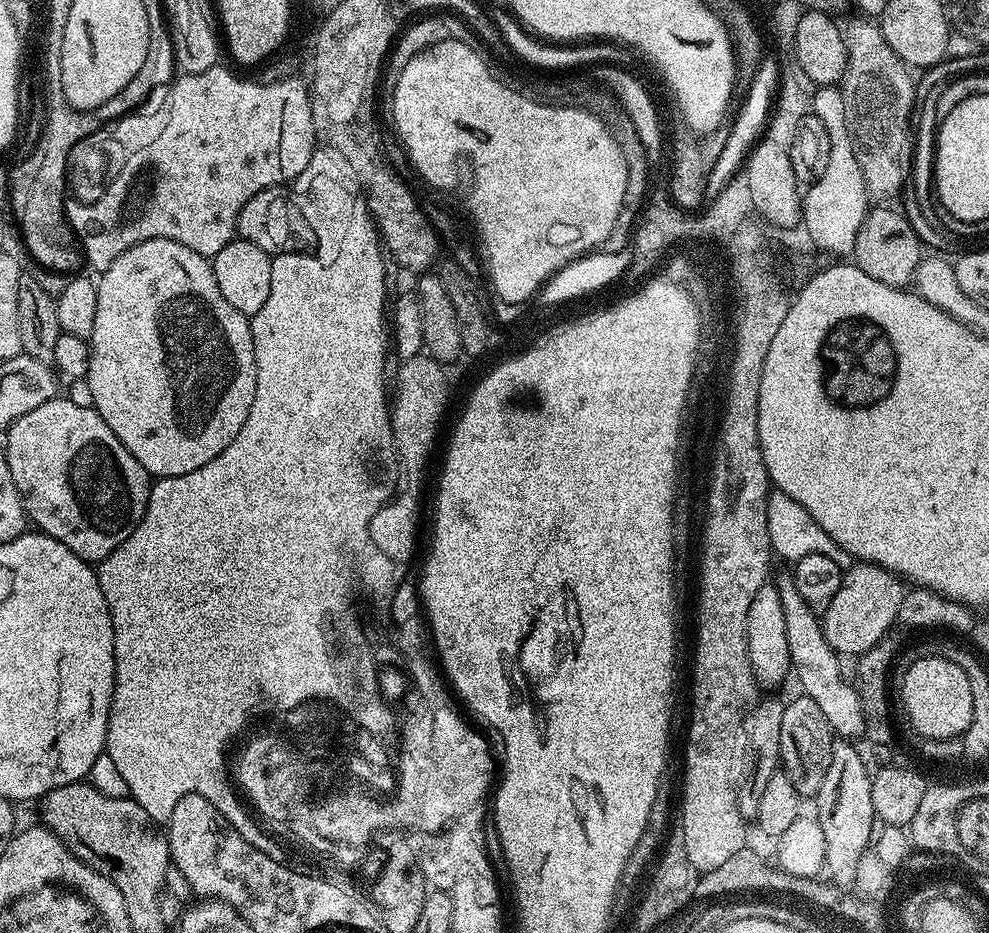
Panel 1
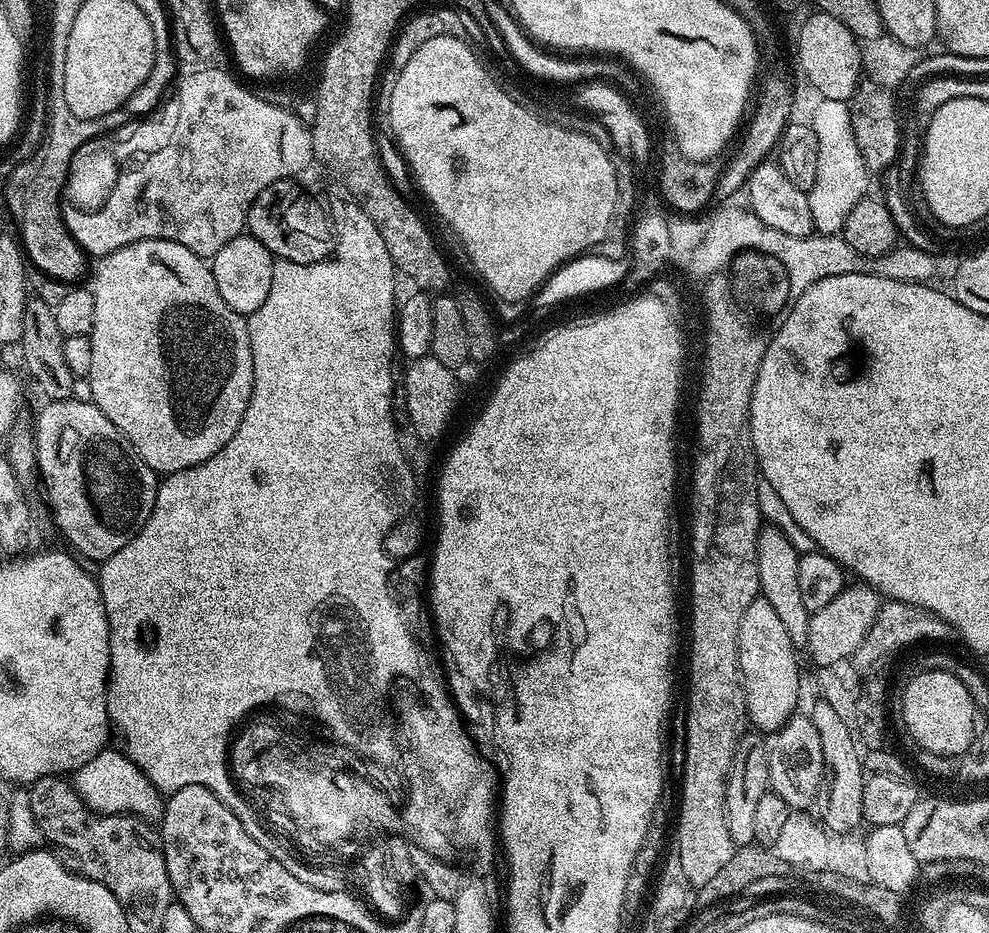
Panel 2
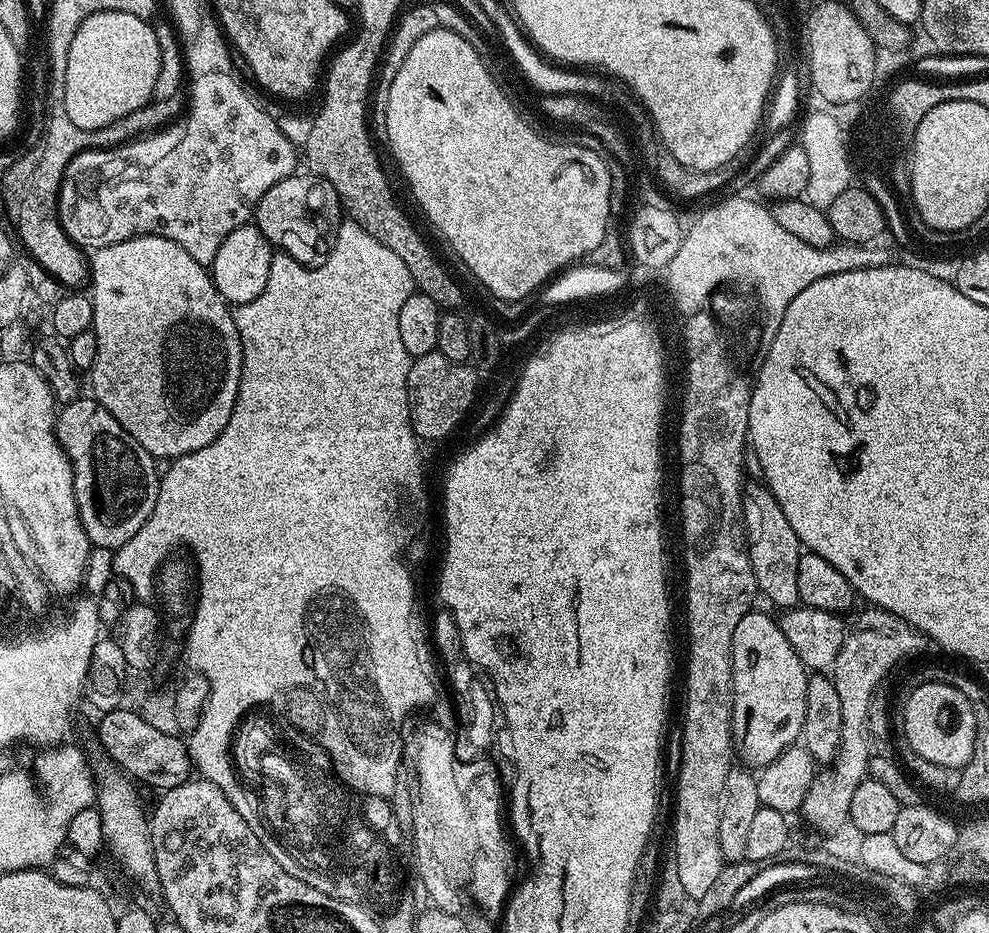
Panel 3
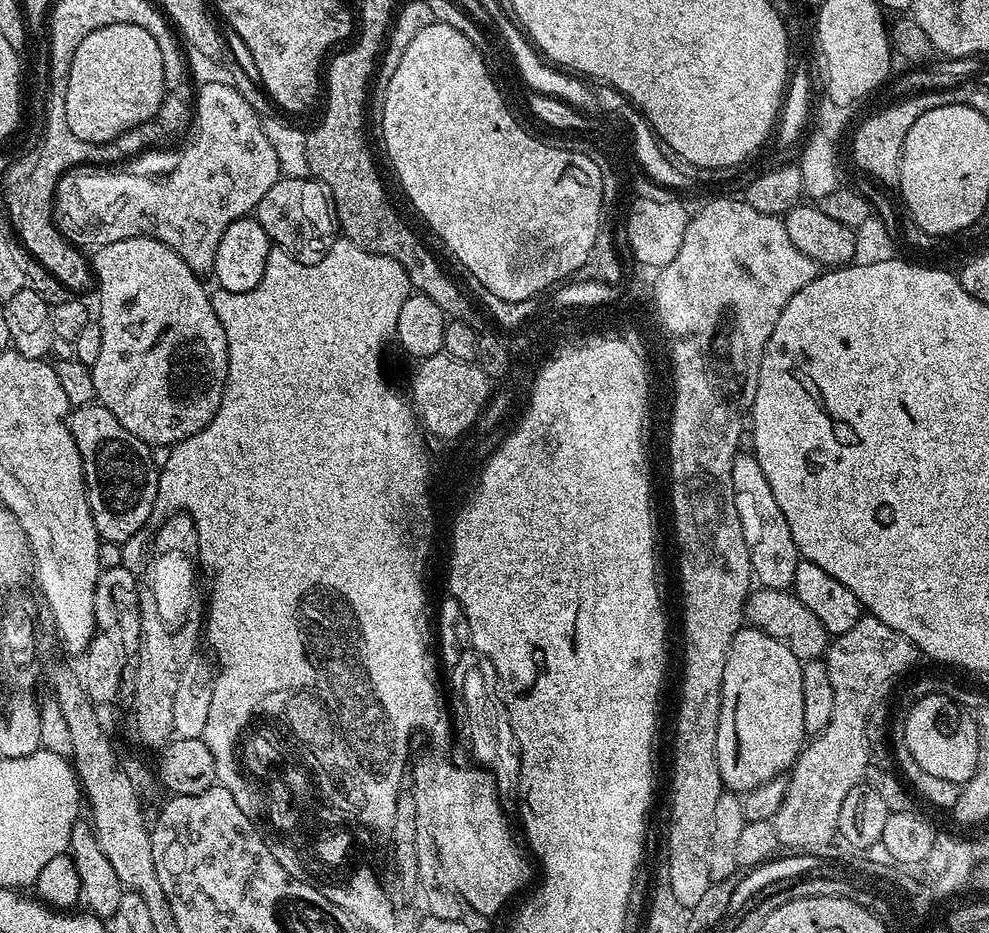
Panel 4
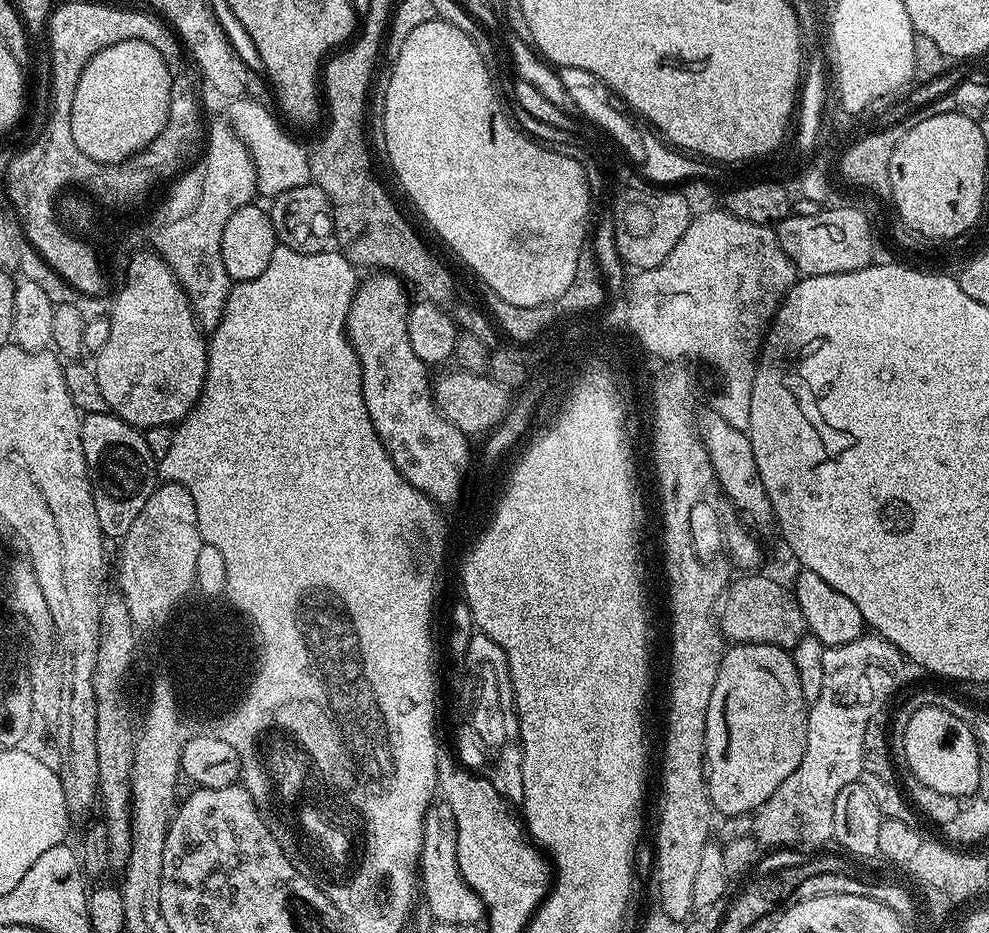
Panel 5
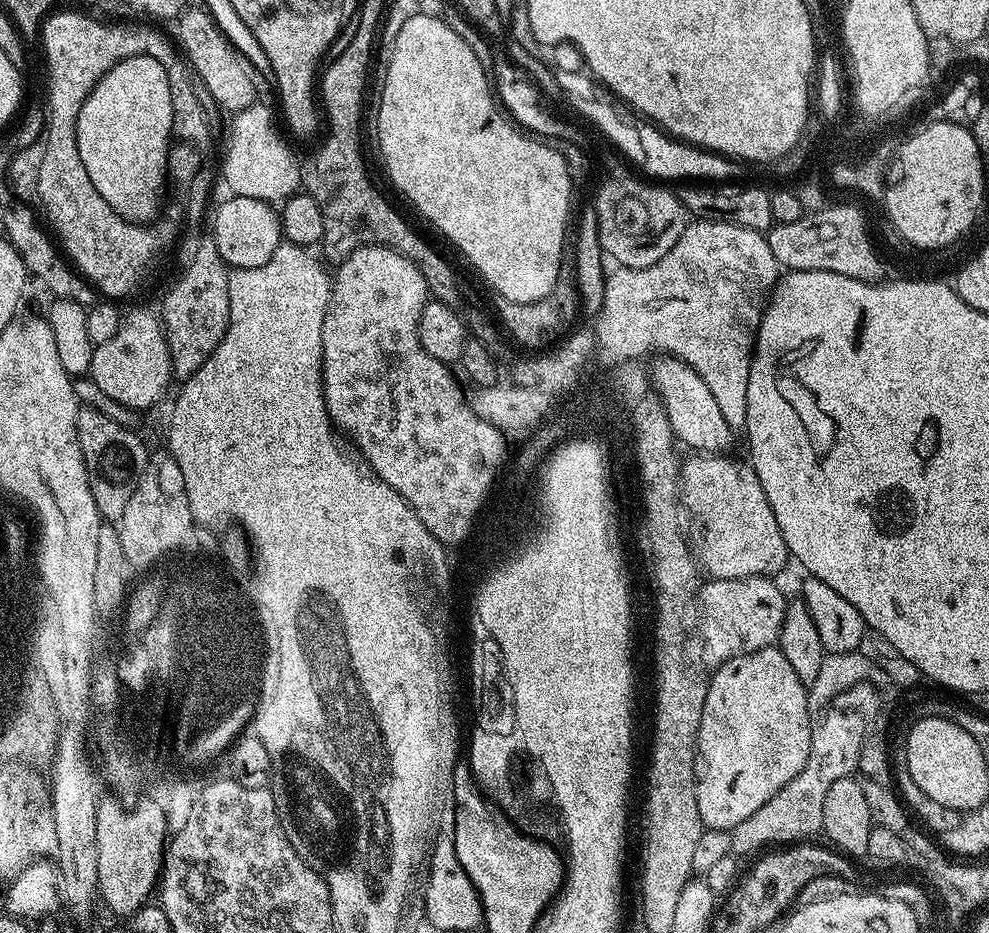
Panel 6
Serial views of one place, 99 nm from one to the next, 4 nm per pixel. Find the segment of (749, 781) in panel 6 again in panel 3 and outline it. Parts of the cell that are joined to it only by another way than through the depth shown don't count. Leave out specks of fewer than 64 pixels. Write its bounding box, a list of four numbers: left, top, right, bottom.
[732,610,808,770]

